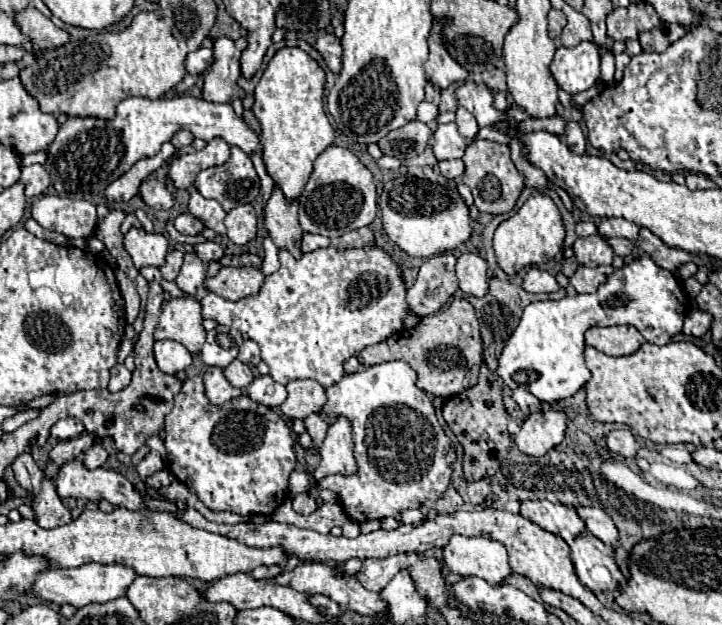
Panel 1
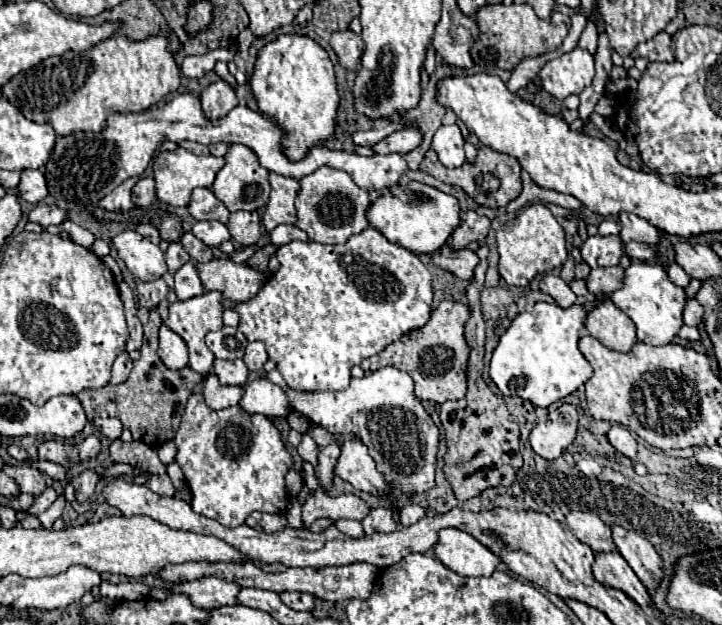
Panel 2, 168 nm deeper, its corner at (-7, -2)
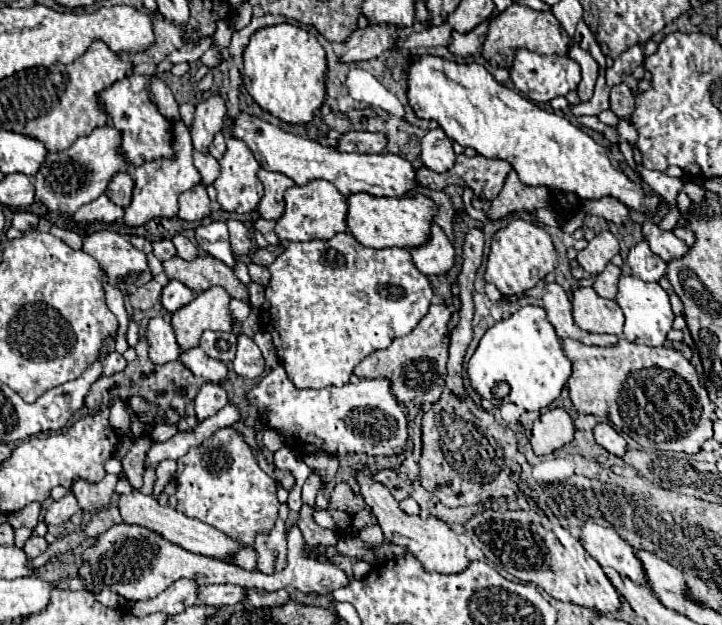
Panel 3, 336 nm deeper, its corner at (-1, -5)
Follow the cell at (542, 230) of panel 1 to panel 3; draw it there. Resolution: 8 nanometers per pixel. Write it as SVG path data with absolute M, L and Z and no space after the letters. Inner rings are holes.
M513 220L505 228L497 230L491 238L491 252L487 258L485 282L495 284L501 294L521 294L533 288L539 280L543 280L557 266L557 252L551 236L543 226L525 220Z

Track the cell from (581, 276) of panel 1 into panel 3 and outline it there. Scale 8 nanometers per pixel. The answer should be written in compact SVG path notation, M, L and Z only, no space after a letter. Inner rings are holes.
M607 264L605 270L595 276L593 290L595 290L599 296L603 296L603 298L611 298L611 300L613 300L615 294L617 294L619 276L621 276L621 270L619 270L615 264Z

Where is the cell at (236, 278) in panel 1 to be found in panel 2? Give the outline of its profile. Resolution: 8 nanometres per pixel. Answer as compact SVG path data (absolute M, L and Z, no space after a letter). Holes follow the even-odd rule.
M229 257L195 263L199 279L207 291L221 291L225 299L243 303L253 299L265 285L267 277L245 263L233 263Z

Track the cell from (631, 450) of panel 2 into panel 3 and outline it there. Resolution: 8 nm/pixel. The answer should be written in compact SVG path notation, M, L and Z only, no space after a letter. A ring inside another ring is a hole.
M599 422L595 426L595 440L597 440L597 444L601 444L607 452L611 452L615 456L625 454L625 448L627 448L625 438L607 422Z

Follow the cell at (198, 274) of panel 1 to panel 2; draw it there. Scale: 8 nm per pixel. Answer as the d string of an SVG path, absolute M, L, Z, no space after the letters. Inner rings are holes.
M191 261L187 265L183 265L173 277L175 277L173 291L175 291L177 299L181 299L181 301L197 297L197 295L201 295L205 291L203 285L201 285L201 281L199 281L197 269L195 269L195 265Z

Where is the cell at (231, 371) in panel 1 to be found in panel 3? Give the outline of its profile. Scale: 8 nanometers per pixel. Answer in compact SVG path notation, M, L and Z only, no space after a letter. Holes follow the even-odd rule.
M191 348L187 352L181 352L179 358L197 378L203 378L205 382L221 382L227 378L227 366L221 364L221 360L209 358L201 348Z

